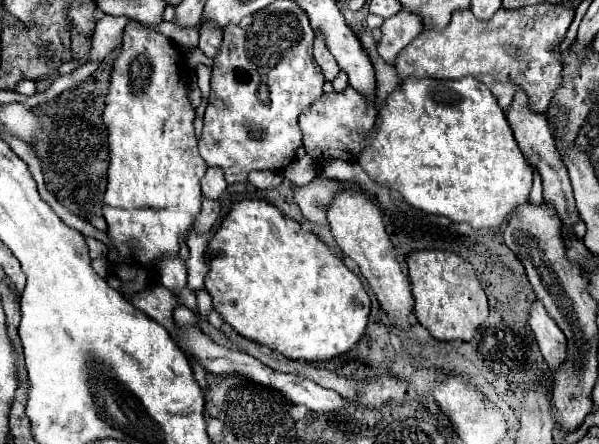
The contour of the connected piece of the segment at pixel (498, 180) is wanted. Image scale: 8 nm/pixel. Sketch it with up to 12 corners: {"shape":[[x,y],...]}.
{"shape":[[474,78],[404,80],[358,164],[414,208],[498,228],[522,158]]}

